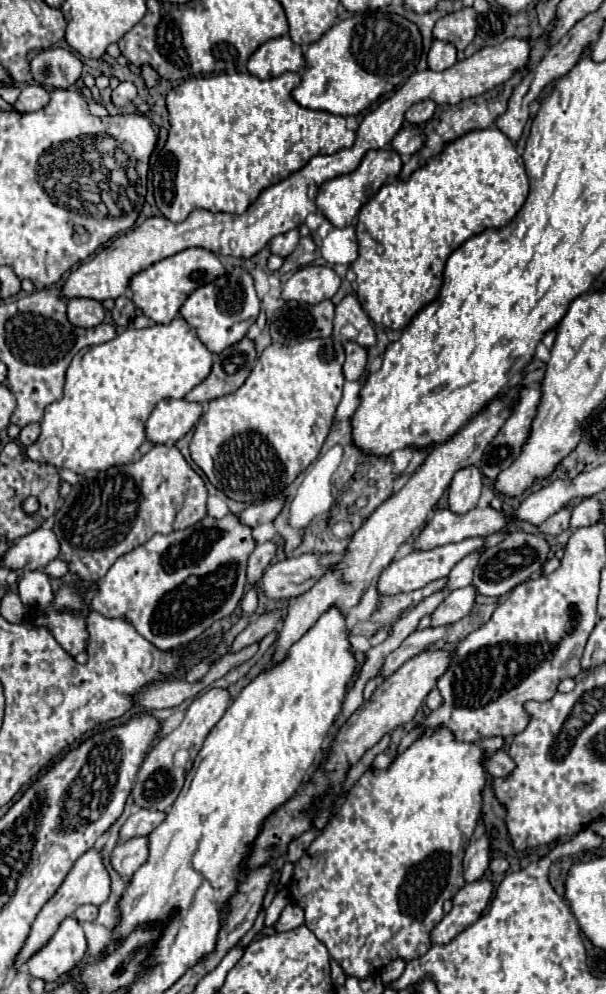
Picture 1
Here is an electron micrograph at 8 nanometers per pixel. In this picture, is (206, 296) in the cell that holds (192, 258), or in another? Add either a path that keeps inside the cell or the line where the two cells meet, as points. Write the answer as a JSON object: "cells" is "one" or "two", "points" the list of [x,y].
{"cells":"two","points":[[181,317],[181,307],[184,305],[185,299],[188,299],[188,296],[194,290],[214,282],[214,280],[225,276],[227,272]]}

